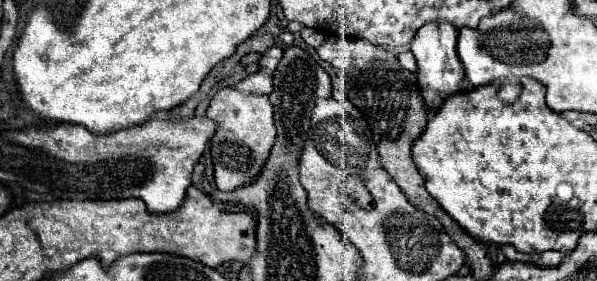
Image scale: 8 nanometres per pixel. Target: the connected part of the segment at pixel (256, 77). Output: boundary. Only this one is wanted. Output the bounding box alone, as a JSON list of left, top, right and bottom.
[235,71,273,95]

